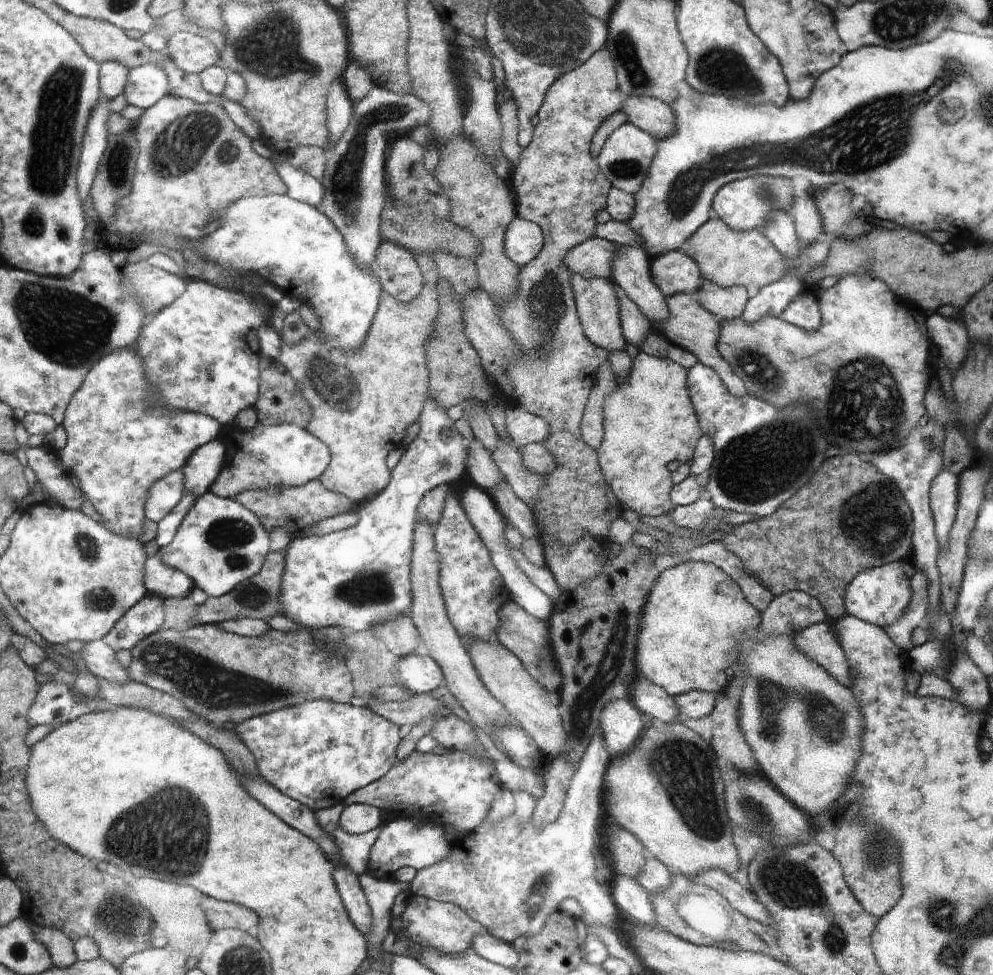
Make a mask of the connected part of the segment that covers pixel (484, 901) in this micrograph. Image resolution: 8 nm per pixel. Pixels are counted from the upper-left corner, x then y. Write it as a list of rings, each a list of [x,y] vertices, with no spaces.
[[[599,728],[595,730],[592,740],[594,740],[594,742],[588,746],[588,750],[584,752],[579,765],[573,771],[571,782],[566,791],[562,810],[556,820],[543,824],[541,827],[537,827],[534,824],[532,817],[524,824],[519,823],[519,818],[516,816],[516,813],[512,813],[505,819],[498,821],[495,825],[477,826],[477,828],[471,831],[469,835],[464,836],[459,841],[452,843],[451,851],[447,854],[446,858],[443,858],[440,862],[436,862],[436,864],[431,864],[426,868],[418,870],[414,875],[412,882],[409,884],[410,892],[424,898],[456,903],[459,907],[464,908],[464,910],[466,910],[466,912],[468,912],[474,920],[478,921],[482,926],[485,926],[488,933],[511,945],[517,940],[517,938],[530,937],[531,935],[538,934],[542,930],[542,927],[545,925],[545,922],[548,920],[549,916],[554,911],[558,910],[558,906],[562,906],[562,902],[566,902],[566,898],[575,898],[580,903],[582,908],[584,908],[586,914],[579,920],[580,922],[582,922],[585,918],[588,918],[588,923],[592,922],[592,924],[602,924],[602,926],[606,926],[606,928],[616,930],[616,928],[618,928],[618,920],[622,920],[621,916],[619,911],[616,912],[617,906],[614,904],[610,894],[607,893],[606,886],[601,885],[595,877],[595,872],[597,869],[597,859],[595,858],[595,852],[597,851],[595,849],[596,832],[598,830],[598,821],[600,819],[601,808],[603,806],[604,773],[606,772],[608,763],[610,762],[610,756],[608,751],[605,749],[605,745],[603,744]]]

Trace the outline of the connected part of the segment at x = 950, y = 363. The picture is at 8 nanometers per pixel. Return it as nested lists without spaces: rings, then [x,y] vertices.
[[[932,313],[928,315],[928,334],[930,339],[932,339],[933,346],[940,346],[942,360],[946,362],[946,366],[956,370],[962,364],[962,360],[966,358],[966,352],[968,352],[970,336],[967,333],[965,322],[960,317],[947,317],[938,313]]]

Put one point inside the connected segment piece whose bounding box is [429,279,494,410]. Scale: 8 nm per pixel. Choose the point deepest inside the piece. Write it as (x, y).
(456, 373)

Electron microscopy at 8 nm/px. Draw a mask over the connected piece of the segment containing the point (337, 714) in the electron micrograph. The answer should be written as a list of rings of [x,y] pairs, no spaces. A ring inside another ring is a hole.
[[[326,699],[306,701],[301,705],[252,717],[238,725],[236,732],[255,756],[259,774],[264,781],[313,811],[336,806],[350,793],[356,793],[358,789],[383,778],[395,764],[404,735],[404,730],[397,724],[368,707]]]

